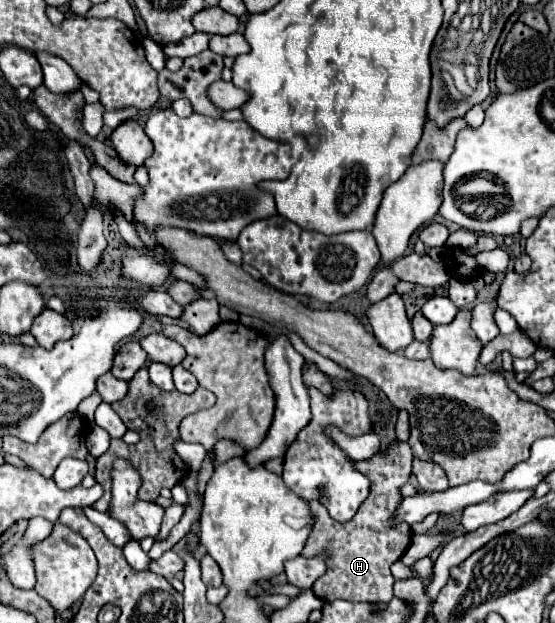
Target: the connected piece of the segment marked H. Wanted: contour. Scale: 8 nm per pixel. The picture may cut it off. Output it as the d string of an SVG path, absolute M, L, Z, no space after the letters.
M393 440L385 452L377 452L369 460L357 462L359 470L371 470L371 492L349 522L335 522L327 514L325 506L319 502L309 502L313 528L301 554L313 556L321 550L331 554L329 570L313 584L313 592L325 602L343 598L349 602L387 604L393 598L393 574L389 566L405 554L411 542L409 524L395 520L397 506L403 500L401 486L411 478L411 462L413 454L409 444L399 440Z

